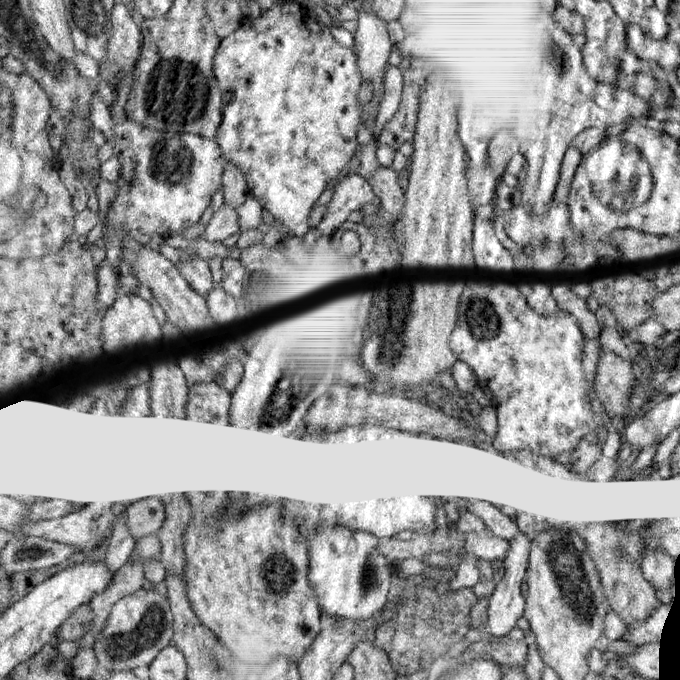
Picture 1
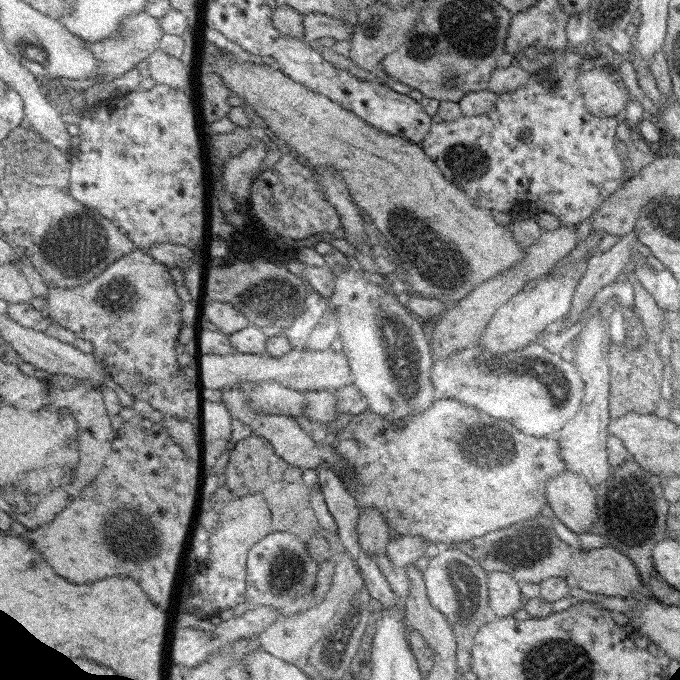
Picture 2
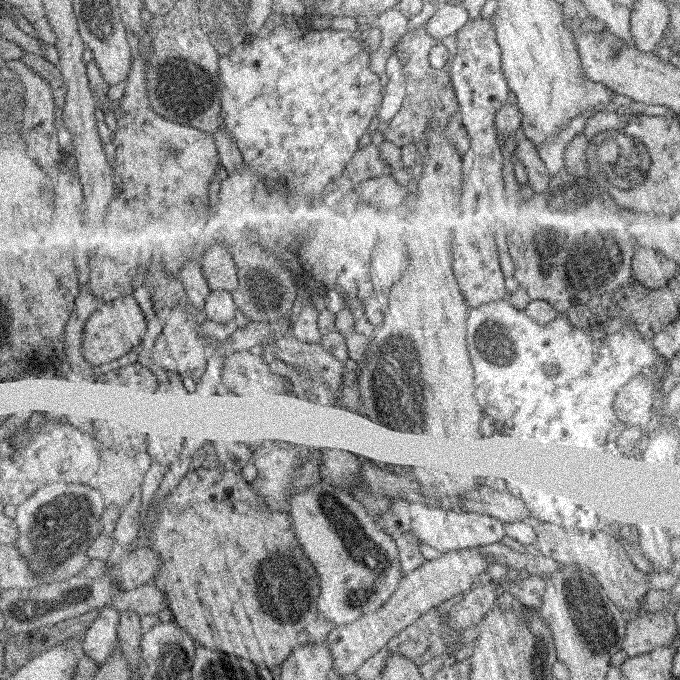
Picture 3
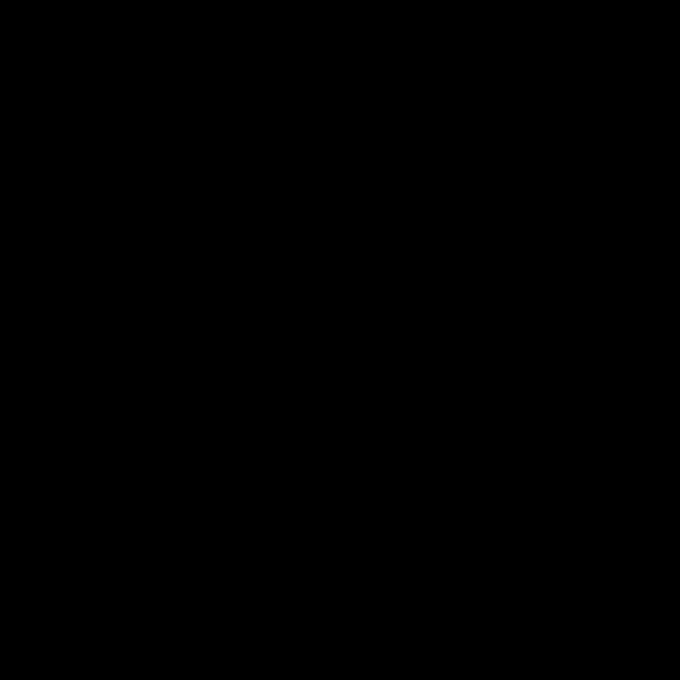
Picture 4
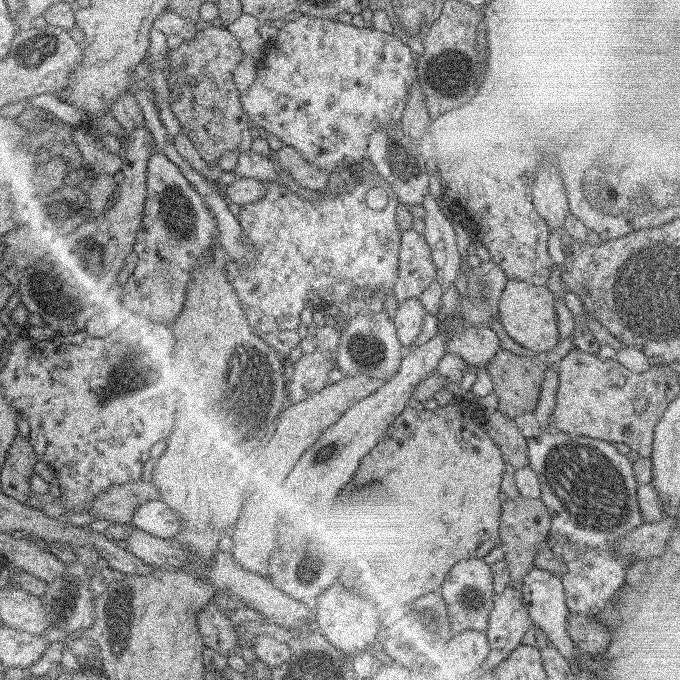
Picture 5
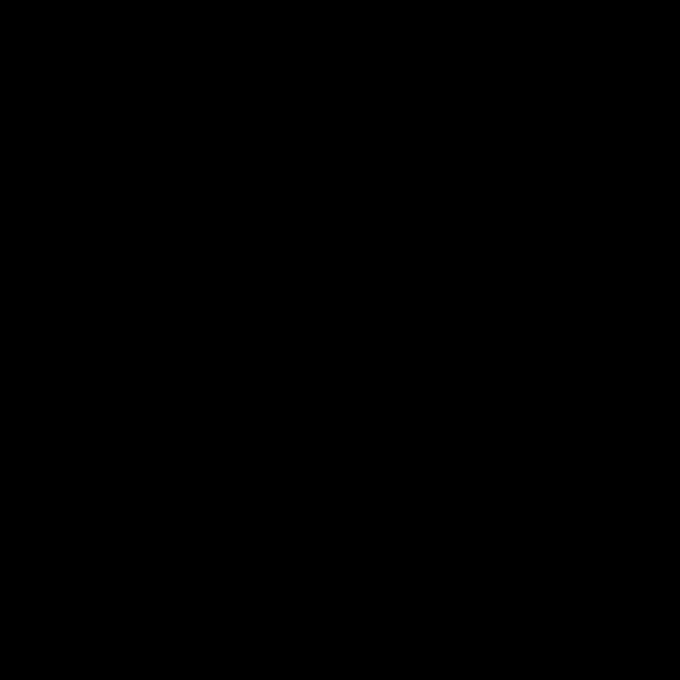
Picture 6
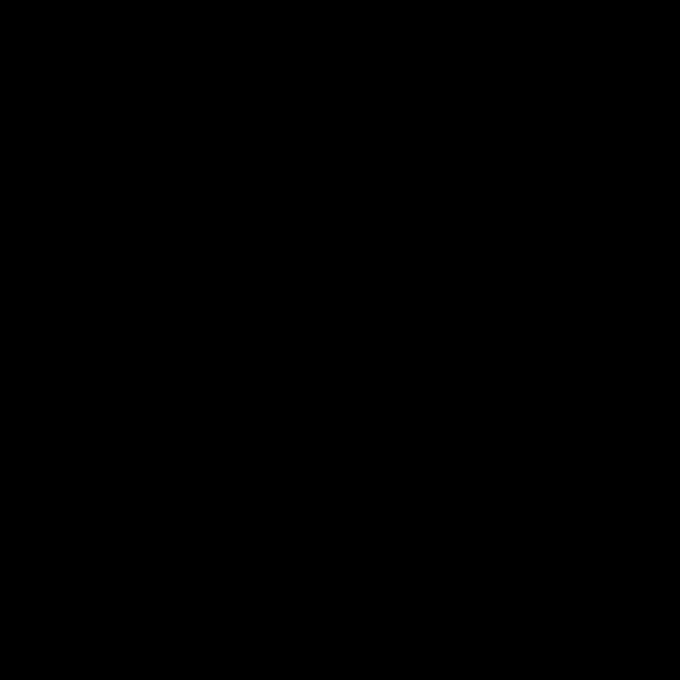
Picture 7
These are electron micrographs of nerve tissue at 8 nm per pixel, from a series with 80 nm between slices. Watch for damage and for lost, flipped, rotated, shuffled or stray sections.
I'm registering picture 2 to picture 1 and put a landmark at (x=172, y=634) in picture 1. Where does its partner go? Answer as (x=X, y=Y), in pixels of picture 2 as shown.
(x=477, y=567)

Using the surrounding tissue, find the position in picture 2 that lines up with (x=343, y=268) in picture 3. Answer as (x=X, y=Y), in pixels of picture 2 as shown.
(x=304, y=224)

